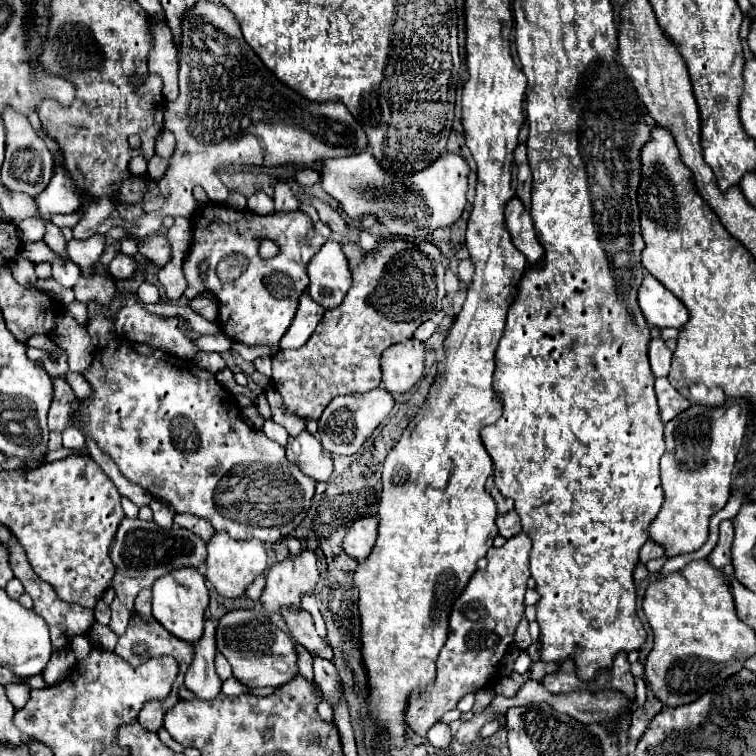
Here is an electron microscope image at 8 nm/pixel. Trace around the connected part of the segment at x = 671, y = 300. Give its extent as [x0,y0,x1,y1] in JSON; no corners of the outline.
[639,274,689,328]

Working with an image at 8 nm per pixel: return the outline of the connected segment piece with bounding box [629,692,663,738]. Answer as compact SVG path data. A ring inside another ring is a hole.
M647 692L647 702L641 708L635 708L631 712L631 726L629 726L629 738L641 738L643 732L647 730L651 718L661 712L663 704L661 700L657 700L657 696L653 696L653 692Z

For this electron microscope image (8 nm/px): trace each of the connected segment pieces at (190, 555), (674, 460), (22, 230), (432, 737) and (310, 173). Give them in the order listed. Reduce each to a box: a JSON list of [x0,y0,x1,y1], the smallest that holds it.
[[109,513,215,636],[651,400,749,556],[18,218,45,242],[427,722,451,748],[293,168,319,188]]

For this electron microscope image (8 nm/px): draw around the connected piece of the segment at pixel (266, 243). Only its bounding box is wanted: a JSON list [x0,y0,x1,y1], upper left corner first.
[259,240,279,258]

